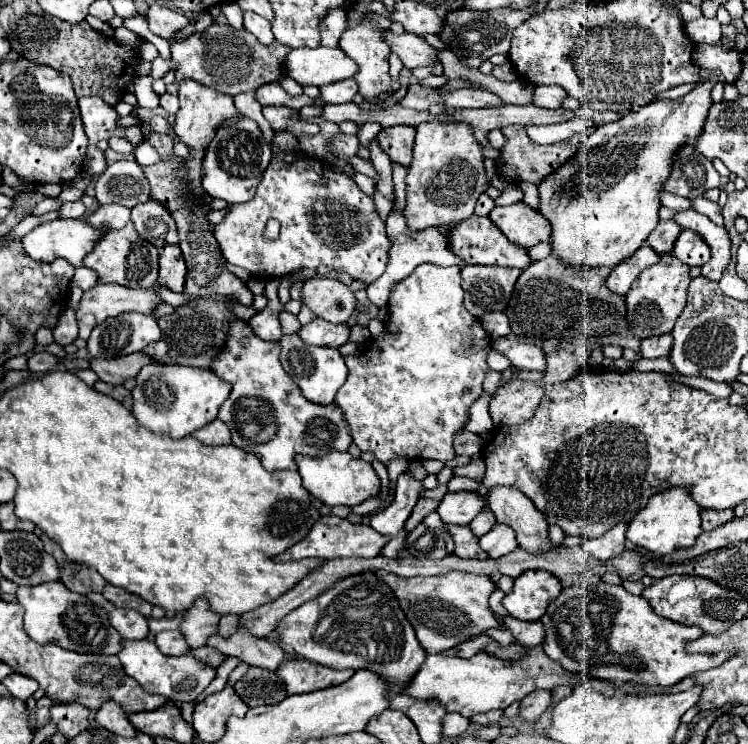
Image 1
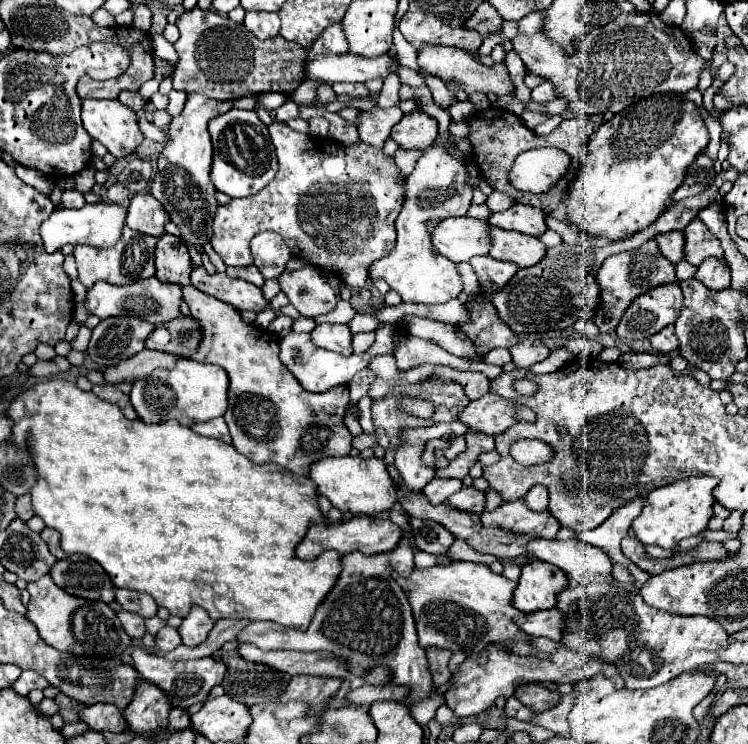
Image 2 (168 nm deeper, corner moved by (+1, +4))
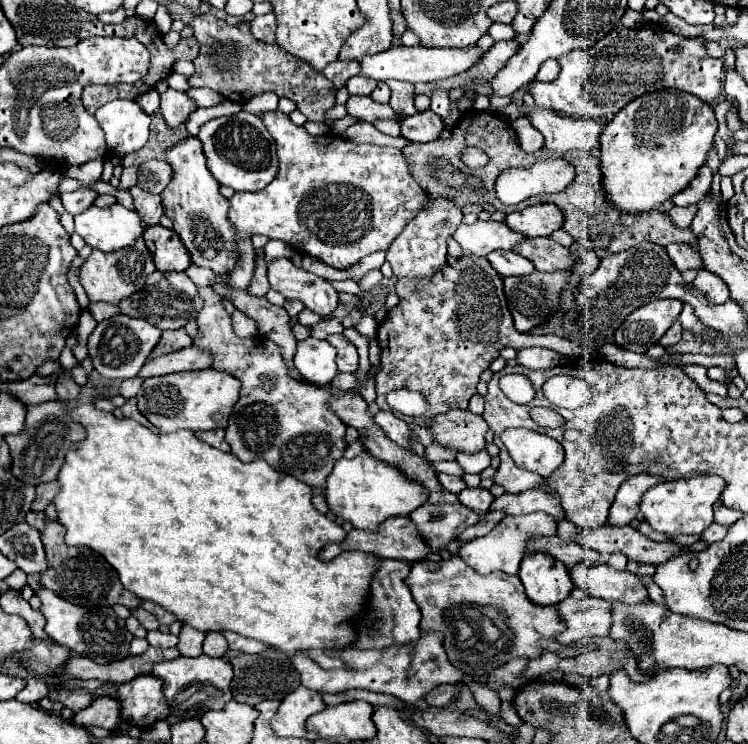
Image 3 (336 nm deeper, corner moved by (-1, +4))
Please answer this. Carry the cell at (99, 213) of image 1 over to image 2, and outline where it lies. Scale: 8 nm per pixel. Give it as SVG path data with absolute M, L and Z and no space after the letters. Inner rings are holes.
M113 184L113 186L107 190L107 200L109 200L111 204L127 206L127 204L129 204L129 198L127 198L127 190L125 190L125 186L121 186L121 184Z

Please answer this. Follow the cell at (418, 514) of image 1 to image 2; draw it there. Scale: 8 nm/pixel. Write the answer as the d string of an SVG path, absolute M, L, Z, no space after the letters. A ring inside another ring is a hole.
M433 478L425 488L423 494L431 504L443 504L445 498L449 498L453 492L457 492L461 488L461 480L453 480L453 478Z

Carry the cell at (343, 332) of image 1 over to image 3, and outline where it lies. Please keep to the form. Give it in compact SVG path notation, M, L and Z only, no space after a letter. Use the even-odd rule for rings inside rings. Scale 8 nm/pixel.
M343 334L329 336L327 342L337 348L337 370L339 372L357 372L357 368L359 368L357 348Z

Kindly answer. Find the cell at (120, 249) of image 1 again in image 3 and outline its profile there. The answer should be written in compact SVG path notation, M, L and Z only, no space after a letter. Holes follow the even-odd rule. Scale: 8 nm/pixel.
M139 238L135 242L135 246L131 248L123 248L123 250L115 250L115 252L101 252L101 250L93 250L91 256L87 258L87 262L83 264L81 272L79 272L79 282L85 288L87 296L91 302L121 302L125 298L129 298L131 294L139 292L145 286L145 280L151 272L155 272L155 264L151 258L151 252L147 250L143 238Z

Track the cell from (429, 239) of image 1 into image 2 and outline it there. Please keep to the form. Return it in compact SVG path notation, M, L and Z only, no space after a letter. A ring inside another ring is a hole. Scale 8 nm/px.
M469 216L445 218L435 226L435 230L431 234L431 242L433 242L435 250L439 254L443 254L445 258L449 258L451 262L455 262L455 264L469 262L473 256L483 256L489 252L489 222L469 218Z

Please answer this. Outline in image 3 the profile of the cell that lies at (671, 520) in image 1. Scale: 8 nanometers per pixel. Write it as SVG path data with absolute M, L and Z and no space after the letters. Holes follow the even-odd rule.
M695 476L687 480L667 480L645 492L641 512L645 514L651 528L667 536L677 534L701 534L713 524L713 504L721 496L725 480L719 476Z

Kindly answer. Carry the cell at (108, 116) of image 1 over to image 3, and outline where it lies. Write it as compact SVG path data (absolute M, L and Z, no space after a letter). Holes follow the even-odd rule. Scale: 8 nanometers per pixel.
M111 100L95 112L95 118L105 132L109 152L131 154L147 144L151 118L135 100Z

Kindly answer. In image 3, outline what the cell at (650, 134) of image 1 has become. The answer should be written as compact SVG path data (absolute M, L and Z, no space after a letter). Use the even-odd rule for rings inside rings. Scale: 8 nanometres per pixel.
M655 90L635 98L601 134L601 172L609 202L627 212L659 208L695 178L713 146L715 132L713 108L689 92Z

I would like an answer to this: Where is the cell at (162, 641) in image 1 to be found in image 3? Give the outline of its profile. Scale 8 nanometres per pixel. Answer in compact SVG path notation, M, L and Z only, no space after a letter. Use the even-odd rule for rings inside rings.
M153 630L147 634L147 640L151 646L157 646L157 648L175 648L177 646L177 636L173 636L167 630Z

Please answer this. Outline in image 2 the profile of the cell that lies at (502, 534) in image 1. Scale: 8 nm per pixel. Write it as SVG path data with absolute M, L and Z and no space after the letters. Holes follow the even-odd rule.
M523 500L503 502L497 510L481 514L485 528L501 528L515 534L533 534L540 538L555 538L559 532L559 522L549 512L533 512Z

